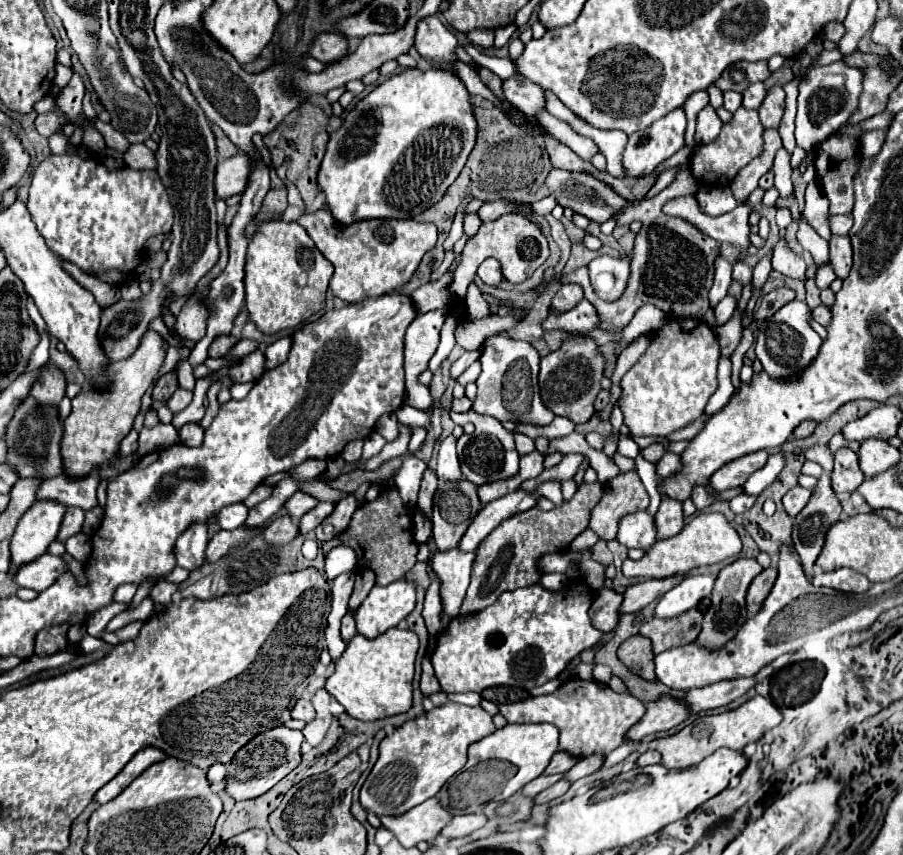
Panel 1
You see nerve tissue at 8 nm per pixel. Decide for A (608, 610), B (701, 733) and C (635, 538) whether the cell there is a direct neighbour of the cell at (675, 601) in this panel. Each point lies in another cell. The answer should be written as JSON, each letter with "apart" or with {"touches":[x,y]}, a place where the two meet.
{"A":"apart","B":"apart","C":"apart"}

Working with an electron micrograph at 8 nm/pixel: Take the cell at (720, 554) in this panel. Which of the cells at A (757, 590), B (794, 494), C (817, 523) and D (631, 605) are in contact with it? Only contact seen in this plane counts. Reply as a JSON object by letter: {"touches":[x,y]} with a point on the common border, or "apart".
{"A":"apart","B":"apart","C":"apart","D":{"touches":[664,577]}}

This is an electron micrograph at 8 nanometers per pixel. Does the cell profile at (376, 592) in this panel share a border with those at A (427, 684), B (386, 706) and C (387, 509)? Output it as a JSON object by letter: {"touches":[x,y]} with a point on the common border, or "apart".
{"A":"apart","B":{"touches":[375,637]},"C":{"touches":[389,583]}}

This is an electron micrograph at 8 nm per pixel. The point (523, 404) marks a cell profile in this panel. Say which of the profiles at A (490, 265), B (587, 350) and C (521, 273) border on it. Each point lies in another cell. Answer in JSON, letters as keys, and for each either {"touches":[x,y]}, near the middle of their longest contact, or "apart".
{"A":"apart","B":{"touches":[539,391]},"C":"apart"}

